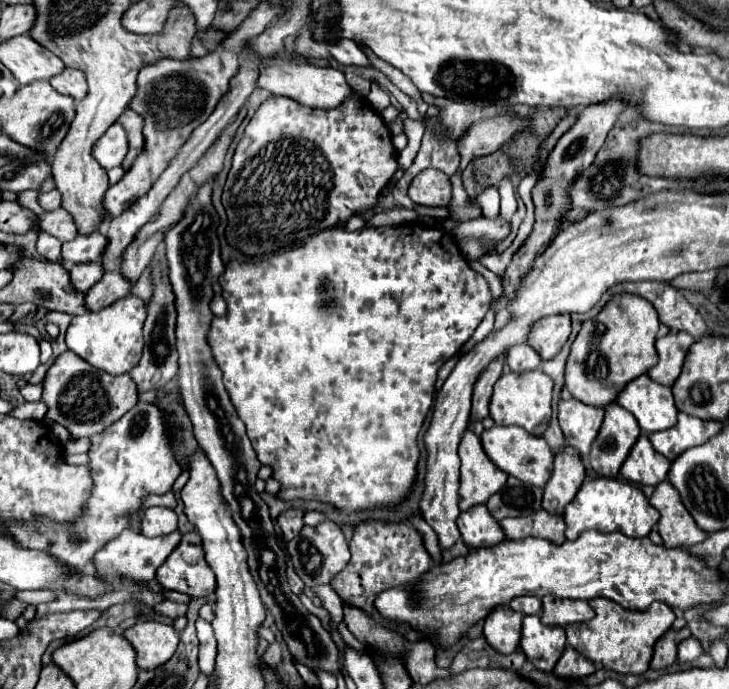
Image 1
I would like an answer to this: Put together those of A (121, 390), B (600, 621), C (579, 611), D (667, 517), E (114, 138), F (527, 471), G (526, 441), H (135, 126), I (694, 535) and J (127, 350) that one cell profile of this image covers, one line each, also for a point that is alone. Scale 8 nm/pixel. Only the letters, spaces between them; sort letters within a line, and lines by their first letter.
A
B
C
D I
E
F G
H
J

